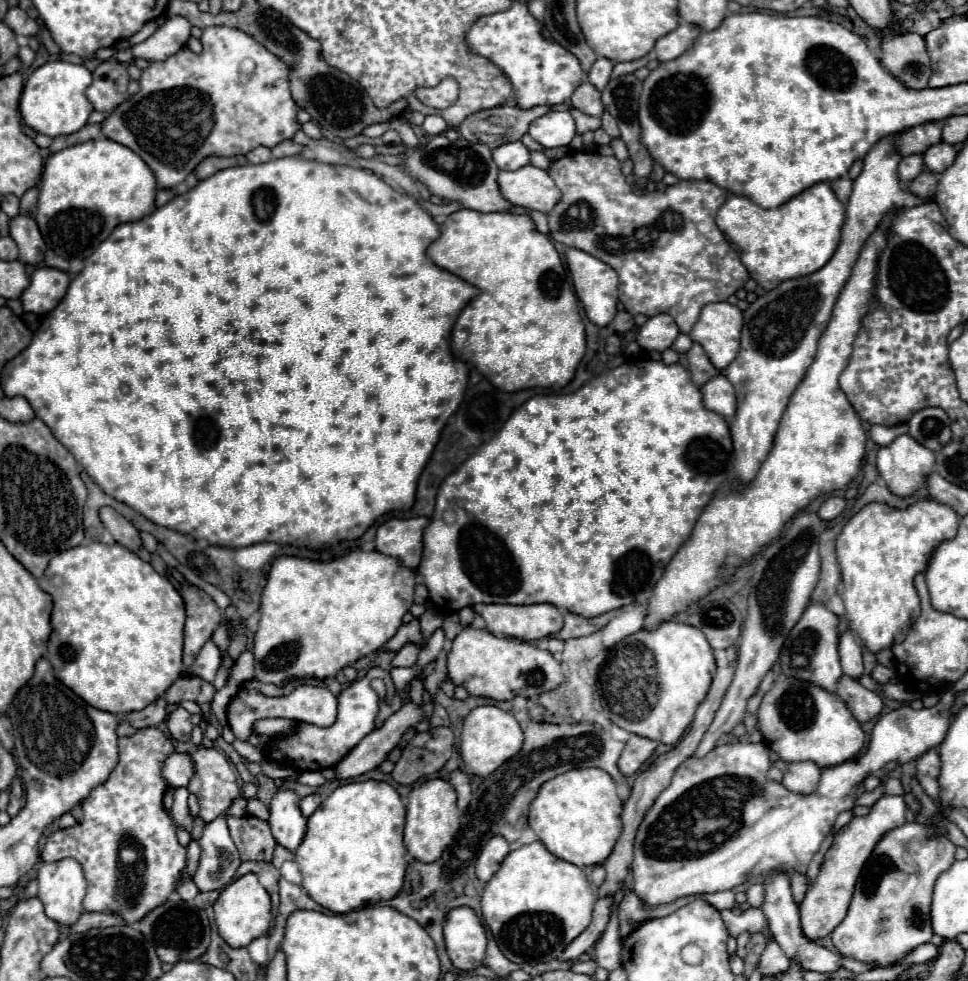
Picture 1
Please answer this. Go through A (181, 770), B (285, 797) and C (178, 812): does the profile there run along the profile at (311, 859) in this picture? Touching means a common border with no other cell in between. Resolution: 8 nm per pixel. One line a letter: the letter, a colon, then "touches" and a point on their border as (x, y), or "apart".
A: apart
B: touches (303, 836)
C: apart

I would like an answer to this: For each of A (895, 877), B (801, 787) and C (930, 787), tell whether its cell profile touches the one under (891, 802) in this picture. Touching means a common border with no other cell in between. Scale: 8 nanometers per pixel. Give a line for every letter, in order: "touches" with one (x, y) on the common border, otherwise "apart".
A: touches (860, 873)
B: apart
C: apart

